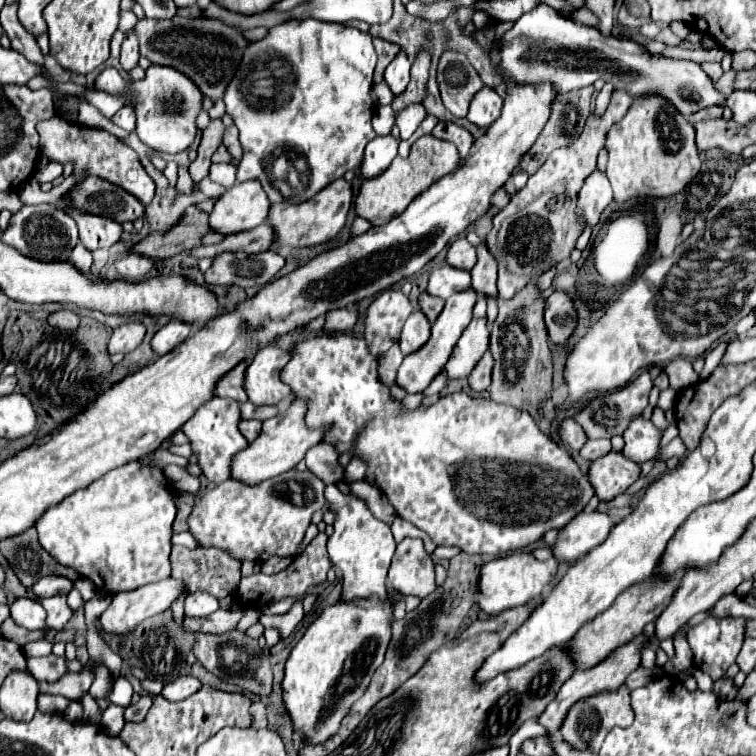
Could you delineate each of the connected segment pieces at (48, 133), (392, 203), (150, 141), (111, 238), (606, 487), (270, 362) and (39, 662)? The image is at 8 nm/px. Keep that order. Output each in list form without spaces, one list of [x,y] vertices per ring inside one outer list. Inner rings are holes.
[[[57,115],[47,121],[39,121],[37,133],[39,133],[39,147],[41,147],[43,155],[51,157],[53,161],[57,161],[61,165],[65,165],[67,161],[73,161],[75,173],[87,169],[87,175],[97,175],[101,179],[107,179],[107,181],[119,185],[121,189],[135,195],[143,205],[151,203],[151,199],[155,195],[153,179],[141,167],[137,153],[133,149],[129,149],[127,145],[123,145],[117,137],[109,135],[107,131],[85,127],[81,123],[65,121]]]
[[[431,135],[417,139],[409,151],[409,157],[395,157],[385,175],[363,181],[359,195],[355,197],[355,213],[357,217],[367,219],[371,225],[385,225],[393,215],[405,211],[405,207],[423,193],[431,183],[441,179],[445,173],[451,173],[459,165],[459,155],[453,143],[445,143]]]
[[[151,65],[147,69],[147,75],[143,81],[133,81],[133,83],[125,83],[125,79],[119,75],[119,71],[115,67],[105,67],[103,73],[97,77],[95,87],[99,91],[107,91],[107,93],[127,93],[127,91],[135,91],[137,93],[137,135],[139,139],[151,147],[157,153],[163,155],[175,155],[181,153],[185,149],[189,149],[189,145],[195,139],[195,117],[201,111],[201,91],[195,87],[195,83],[185,77],[183,73],[171,69],[171,67],[159,67],[159,65]]]
[[[59,199],[55,203],[55,207],[61,209],[61,211],[67,211],[69,217],[75,219],[75,223],[79,227],[79,239],[89,251],[95,251],[95,249],[101,249],[101,247],[109,249],[121,237],[123,229],[113,219],[105,219],[105,217],[99,217],[99,215],[89,215],[89,213],[83,213],[83,211],[75,211],[75,207],[71,207],[71,203],[67,199]]]
[[[609,451],[601,459],[595,459],[589,467],[589,481],[595,487],[595,495],[601,501],[609,501],[631,487],[641,475],[641,465],[631,459],[623,459],[621,451]]]
[[[269,345],[255,355],[245,375],[245,391],[251,403],[277,405],[283,397],[291,395],[291,387],[281,381],[281,367],[285,363],[289,363],[289,355],[277,345]]]
[[[47,655],[47,657],[31,657],[27,659],[27,669],[35,675],[37,681],[55,681],[61,675],[65,675],[67,665],[63,657]]]

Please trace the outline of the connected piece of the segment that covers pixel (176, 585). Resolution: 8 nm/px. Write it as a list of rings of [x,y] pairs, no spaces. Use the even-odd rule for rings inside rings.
[[[167,577],[167,579],[161,579],[161,581],[155,581],[155,583],[149,583],[145,587],[139,587],[137,591],[127,591],[127,593],[119,593],[113,597],[109,609],[101,615],[99,619],[99,625],[101,625],[101,631],[105,633],[117,633],[117,635],[123,635],[123,633],[129,633],[133,627],[137,627],[141,621],[145,621],[147,617],[153,617],[157,613],[163,613],[167,609],[171,609],[171,605],[183,595],[187,593],[187,585],[185,581],[181,579],[173,579],[173,577]]]

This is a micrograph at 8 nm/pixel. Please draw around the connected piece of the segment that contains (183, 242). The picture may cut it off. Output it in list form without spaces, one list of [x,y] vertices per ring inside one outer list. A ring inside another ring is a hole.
[[[191,205],[185,209],[175,227],[171,227],[169,231],[149,233],[143,241],[133,245],[131,251],[139,251],[153,261],[163,261],[181,251],[189,251],[195,245],[201,245],[201,237],[205,233],[209,233],[207,213]]]

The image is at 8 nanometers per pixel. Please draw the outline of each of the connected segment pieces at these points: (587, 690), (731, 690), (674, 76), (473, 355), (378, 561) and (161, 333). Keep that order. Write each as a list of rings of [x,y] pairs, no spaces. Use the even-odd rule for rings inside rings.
[[[637,635],[637,639],[631,639],[629,643],[625,643],[625,647],[617,647],[617,651],[613,651],[609,657],[605,657],[601,663],[597,663],[597,667],[591,667],[589,671],[577,671],[569,681],[563,683],[555,701],[537,717],[537,721],[541,725],[545,725],[549,729],[549,733],[555,733],[555,731],[559,731],[559,727],[561,727],[561,723],[573,703],[577,703],[579,699],[585,699],[589,695],[597,695],[601,691],[609,691],[609,689],[623,685],[627,675],[631,671],[635,671],[641,663],[641,649],[643,649],[641,643],[645,643],[645,635]]]
[[[719,679],[715,681],[715,687],[713,687],[713,693],[723,701],[731,701],[737,695],[737,691],[739,689],[733,685],[731,679]]]
[[[537,5],[533,11],[525,13],[499,41],[499,55],[507,83],[549,81],[557,87],[559,95],[593,85],[601,77],[603,81],[613,81],[615,87],[625,89],[633,97],[655,91],[687,117],[711,105],[725,105],[725,95],[715,89],[699,63],[655,57],[631,39],[605,37],[599,29],[579,25],[573,19],[559,15],[549,5]]]
[[[473,319],[467,329],[463,331],[463,335],[459,337],[453,355],[449,357],[445,371],[451,379],[459,379],[459,377],[467,377],[477,359],[481,359],[481,355],[489,349],[489,329],[487,329],[487,319]]]
[[[327,485],[324,495],[329,501],[329,511],[335,513],[333,535],[327,541],[327,551],[331,563],[343,573],[343,599],[351,601],[353,597],[369,595],[385,597],[385,579],[391,557],[395,553],[395,541],[389,525],[375,519],[363,499],[349,493],[341,493],[335,485]]]
[[[173,319],[167,325],[163,325],[155,333],[155,337],[151,341],[153,351],[155,351],[155,357],[161,357],[161,355],[173,351],[173,347],[177,347],[177,343],[183,343],[191,335],[191,329],[193,327],[189,323],[179,321],[179,319]]]

